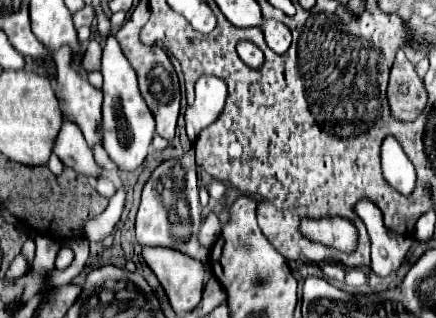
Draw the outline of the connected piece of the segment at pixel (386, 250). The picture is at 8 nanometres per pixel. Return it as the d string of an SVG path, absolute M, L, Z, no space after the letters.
M359 201L355 207L357 215L363 219L371 237L371 269L375 275L385 277L397 271L405 259L407 249L413 243L413 234L399 234L383 225L383 215L377 205L369 201Z

